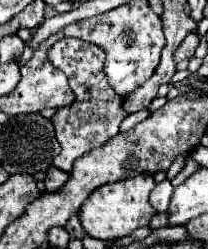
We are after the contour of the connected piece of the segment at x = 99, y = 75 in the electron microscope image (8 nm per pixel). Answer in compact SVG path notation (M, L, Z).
M62 38L58 40L50 52L50 62L62 70L68 76L70 88L76 94L76 102L70 108L60 108L52 116L52 124L56 128L56 138L62 146L62 152L54 158L54 166L58 166L64 172L72 170L72 160L84 155L90 148L98 148L106 144L112 136L118 134L120 122L126 118L126 112L122 110L122 100L106 82L104 76L104 50L96 44L78 40L78 38Z

